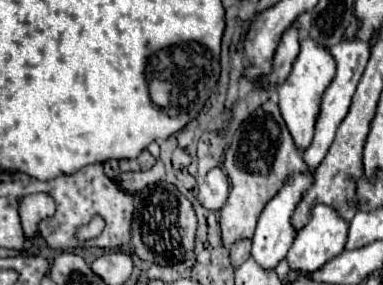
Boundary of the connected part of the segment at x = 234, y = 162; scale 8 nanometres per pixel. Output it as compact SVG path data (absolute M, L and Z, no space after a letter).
M274 99L260 105L234 133L230 147L226 149L222 169L230 177L230 195L226 205L220 209L220 227L222 227L222 241L230 247L238 239L250 239L254 235L256 221L266 207L266 201L274 197L284 181L304 169L302 153L294 145L290 131L280 115L278 103Z

